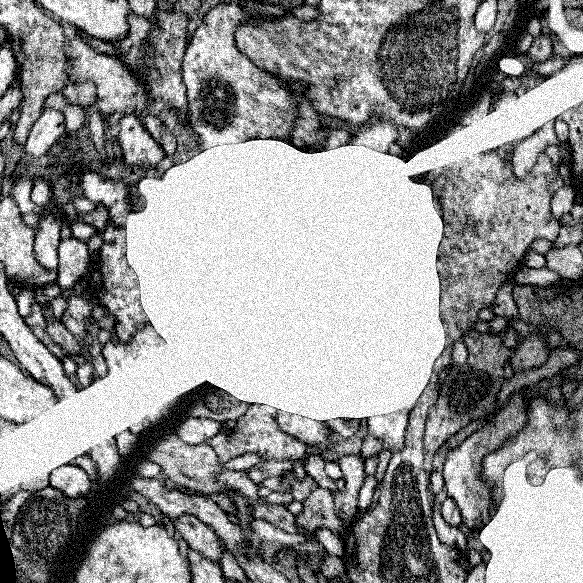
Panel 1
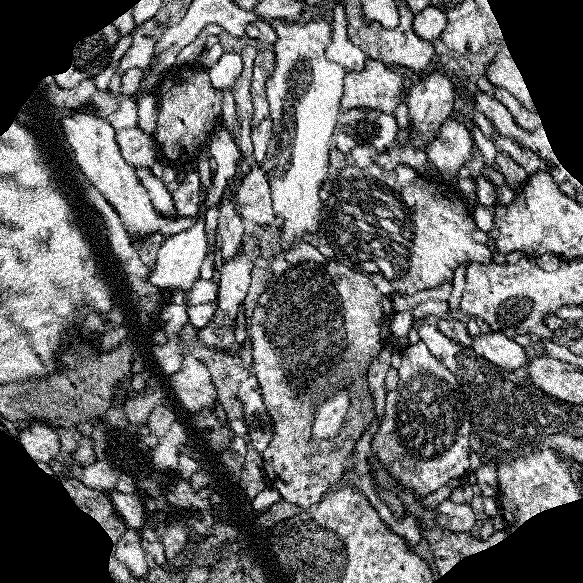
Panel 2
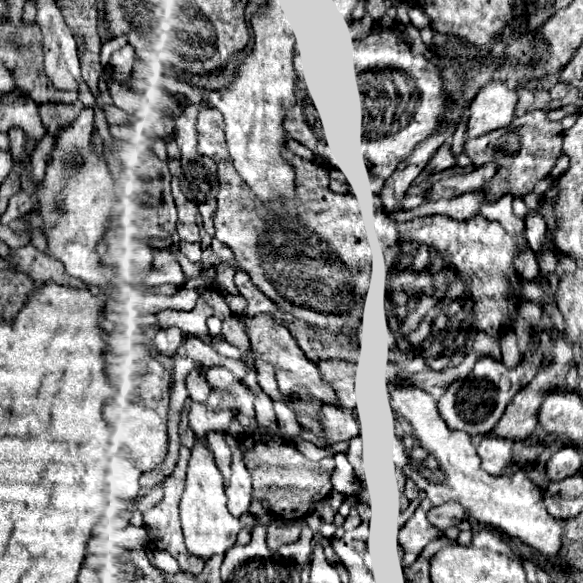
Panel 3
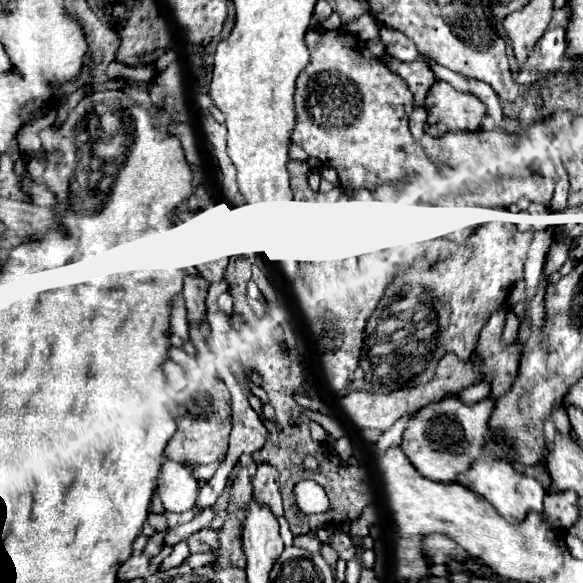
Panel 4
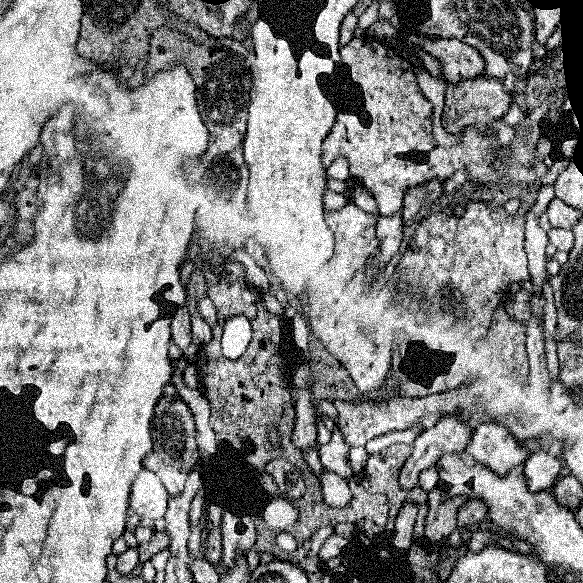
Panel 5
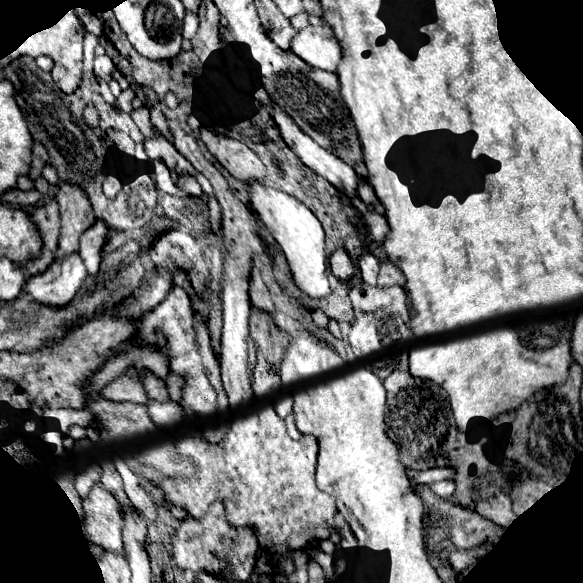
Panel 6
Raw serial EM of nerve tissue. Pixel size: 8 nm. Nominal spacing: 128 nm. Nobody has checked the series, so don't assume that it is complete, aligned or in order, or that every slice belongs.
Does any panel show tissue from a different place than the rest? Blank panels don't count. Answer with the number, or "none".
none

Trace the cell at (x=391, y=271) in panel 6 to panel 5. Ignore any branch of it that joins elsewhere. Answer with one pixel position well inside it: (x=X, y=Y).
(x=197, y=287)

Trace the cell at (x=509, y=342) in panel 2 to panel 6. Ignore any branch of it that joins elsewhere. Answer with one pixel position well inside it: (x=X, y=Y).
(x=216, y=548)

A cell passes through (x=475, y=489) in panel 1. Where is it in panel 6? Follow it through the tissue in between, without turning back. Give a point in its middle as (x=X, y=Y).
(x=314, y=43)

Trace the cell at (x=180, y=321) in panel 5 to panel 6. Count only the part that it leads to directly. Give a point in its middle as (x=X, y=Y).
(x=376, y=226)

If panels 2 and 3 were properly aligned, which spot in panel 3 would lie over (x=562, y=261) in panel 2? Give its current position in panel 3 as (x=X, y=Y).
(x=564, y=175)

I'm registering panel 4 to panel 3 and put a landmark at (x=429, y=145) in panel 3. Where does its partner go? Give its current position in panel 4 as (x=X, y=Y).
(x=388, y=149)

